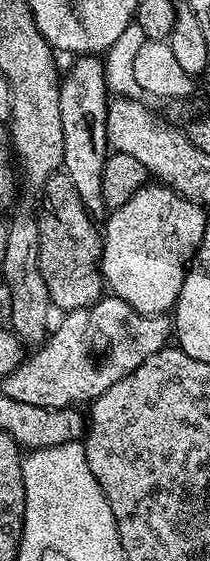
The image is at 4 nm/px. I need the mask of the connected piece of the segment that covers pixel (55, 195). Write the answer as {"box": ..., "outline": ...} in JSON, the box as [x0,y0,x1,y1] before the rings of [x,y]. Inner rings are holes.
{"box":[37,172,103,312],"outline":[[[64,172],[52,174],[39,191],[41,206],[37,210],[39,224],[39,268],[47,284],[49,301],[61,312],[87,308],[103,297],[101,276],[102,231],[94,215],[79,200],[71,176]]]}

